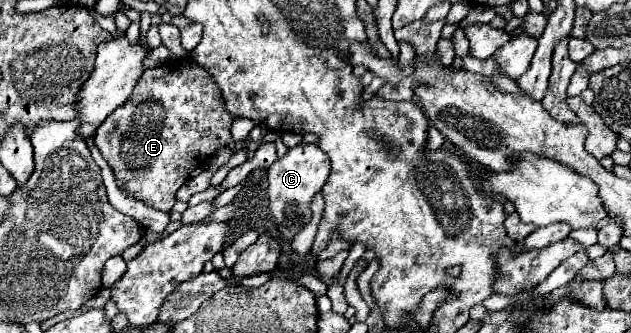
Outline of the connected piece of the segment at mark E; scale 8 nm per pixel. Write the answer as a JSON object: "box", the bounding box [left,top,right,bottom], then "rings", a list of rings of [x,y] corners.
{"box":[93,59,245,211],"rings":[[[177,59],[147,69],[135,85],[131,99],[103,121],[103,127],[99,127],[93,139],[105,161],[115,171],[119,187],[159,211],[171,211],[177,189],[191,177],[193,169],[207,165],[209,157],[215,155],[219,147],[235,147],[235,151],[245,147],[245,139],[233,141],[231,137],[233,119],[235,117],[225,109],[225,99],[211,73],[193,59]]]}

